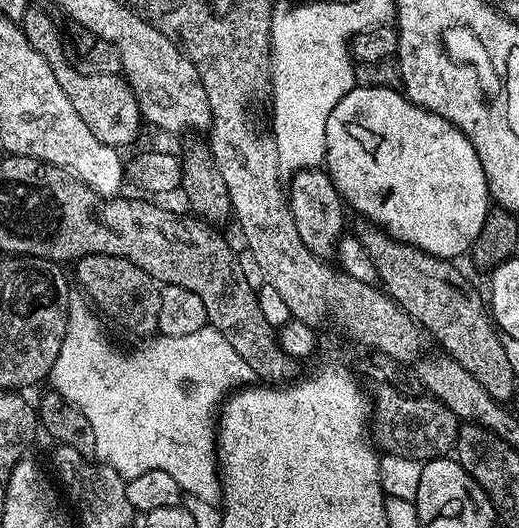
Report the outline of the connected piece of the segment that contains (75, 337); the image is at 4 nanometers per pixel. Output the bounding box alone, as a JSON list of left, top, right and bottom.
[48,297,255,507]

